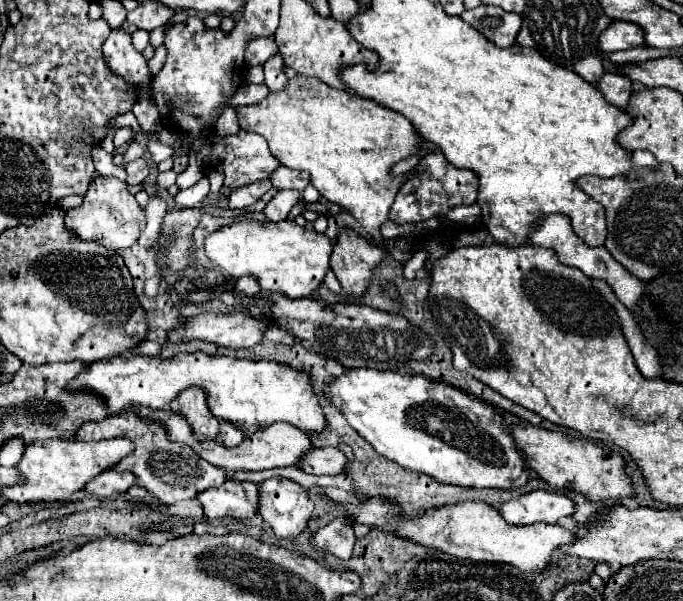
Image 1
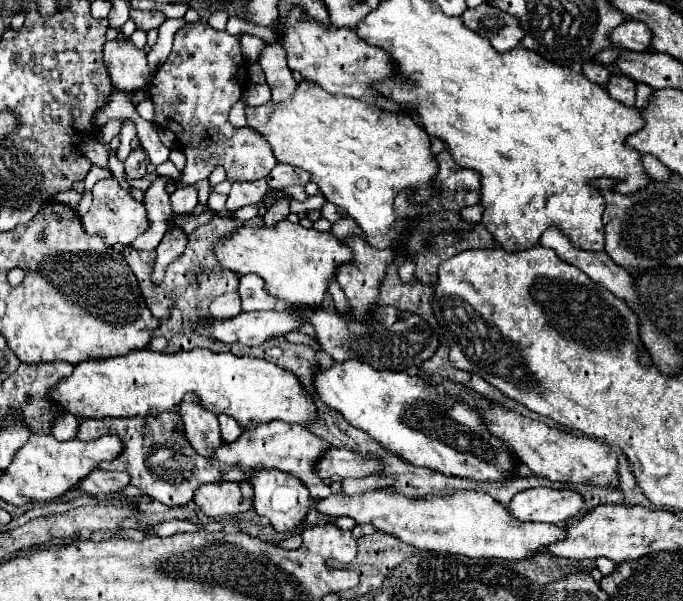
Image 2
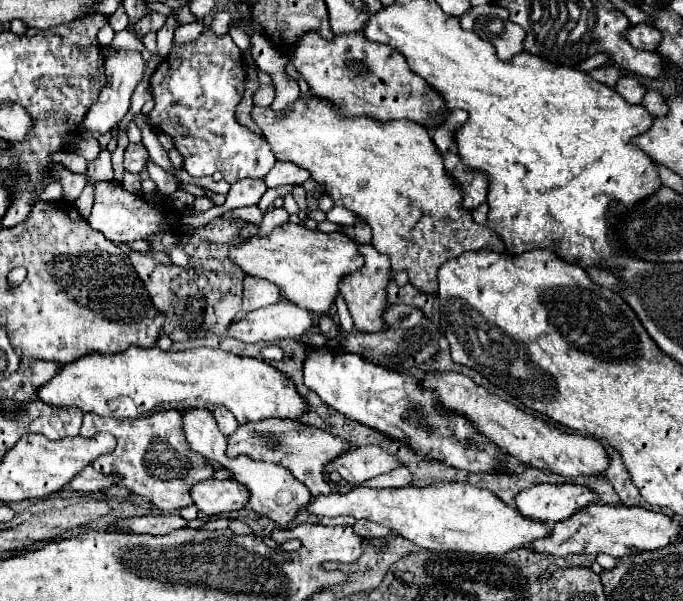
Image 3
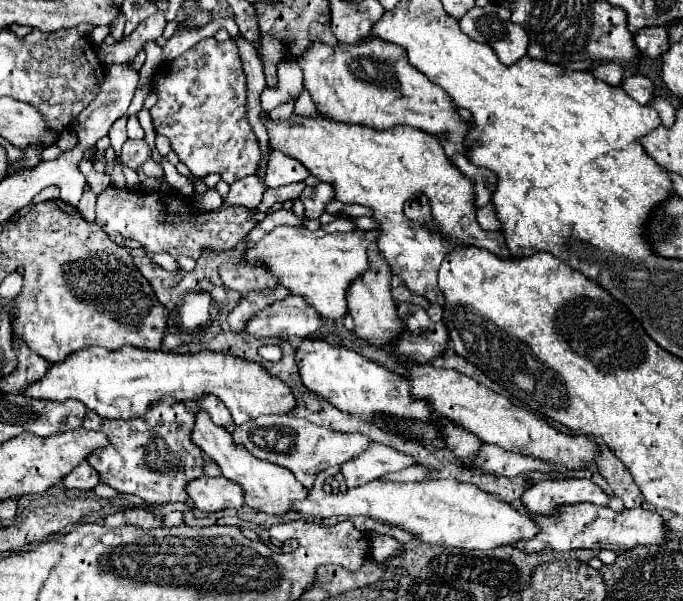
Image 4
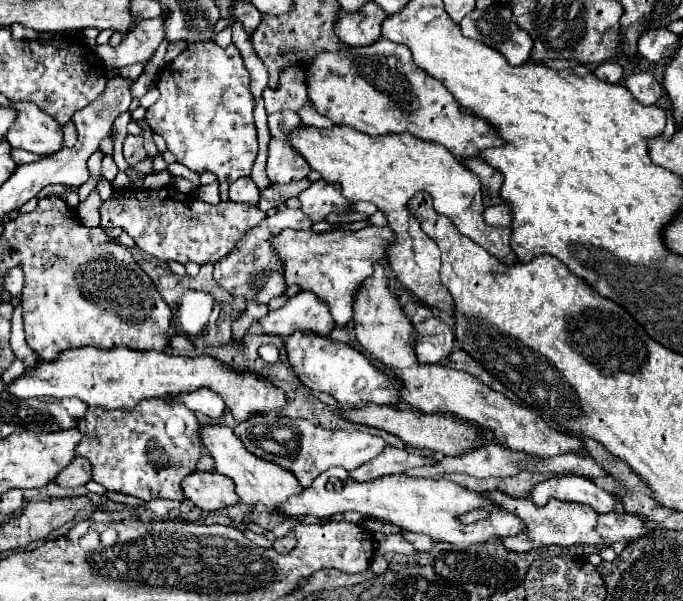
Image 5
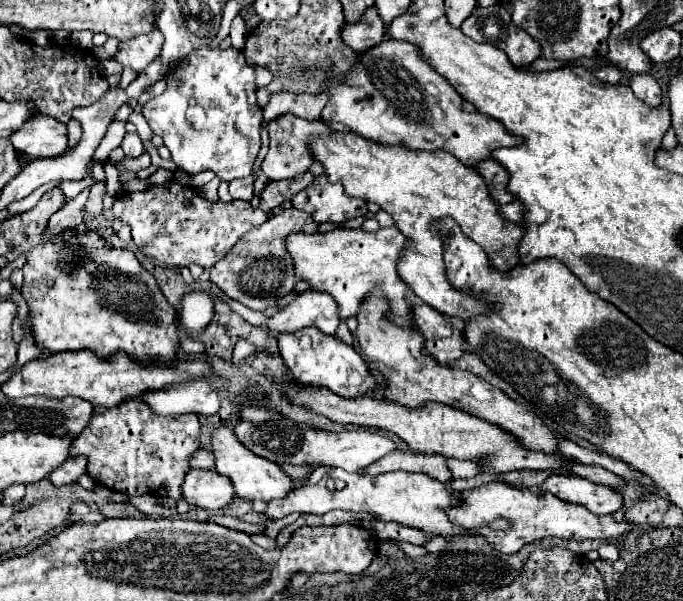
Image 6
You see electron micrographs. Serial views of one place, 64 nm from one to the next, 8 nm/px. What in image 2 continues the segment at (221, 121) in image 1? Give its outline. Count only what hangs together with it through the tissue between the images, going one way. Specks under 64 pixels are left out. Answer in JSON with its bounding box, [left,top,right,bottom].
[230,102,246,128]

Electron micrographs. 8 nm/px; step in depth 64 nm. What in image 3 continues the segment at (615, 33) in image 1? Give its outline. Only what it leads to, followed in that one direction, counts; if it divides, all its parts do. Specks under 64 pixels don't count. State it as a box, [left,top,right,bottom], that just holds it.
[624,24,660,50]

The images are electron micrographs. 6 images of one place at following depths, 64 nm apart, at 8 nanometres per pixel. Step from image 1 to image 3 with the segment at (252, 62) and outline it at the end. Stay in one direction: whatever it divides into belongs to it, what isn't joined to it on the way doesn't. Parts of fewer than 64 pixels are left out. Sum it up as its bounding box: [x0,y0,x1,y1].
[230,28,250,56]

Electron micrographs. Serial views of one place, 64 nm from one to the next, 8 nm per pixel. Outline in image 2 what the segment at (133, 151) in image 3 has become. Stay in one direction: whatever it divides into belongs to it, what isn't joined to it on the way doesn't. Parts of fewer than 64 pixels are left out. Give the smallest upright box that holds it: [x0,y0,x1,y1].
[124,146,148,178]

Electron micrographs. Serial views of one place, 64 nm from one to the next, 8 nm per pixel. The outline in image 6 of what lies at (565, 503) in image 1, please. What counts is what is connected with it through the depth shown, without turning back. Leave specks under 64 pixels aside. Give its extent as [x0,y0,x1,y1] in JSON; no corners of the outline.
[540,474,622,516]

